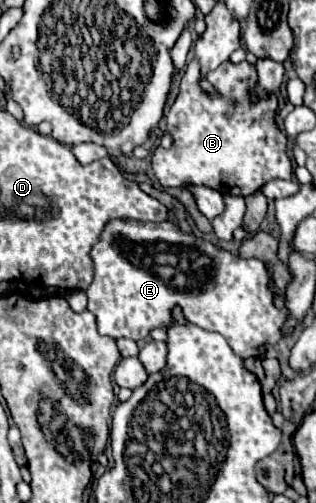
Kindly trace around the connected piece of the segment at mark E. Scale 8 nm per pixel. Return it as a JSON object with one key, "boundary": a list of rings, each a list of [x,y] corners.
{"boundary":[[[115,219],[109,221],[99,237],[99,241],[91,249],[93,261],[93,281],[85,291],[89,297],[87,309],[95,313],[97,327],[101,335],[109,335],[113,339],[145,339],[151,329],[167,327],[169,313],[175,305],[183,309],[183,315],[189,323],[195,323],[201,329],[221,333],[231,349],[239,353],[243,359],[247,357],[263,357],[269,345],[275,345],[283,339],[279,333],[279,325],[283,325],[283,311],[273,305],[273,293],[269,289],[269,277],[263,261],[259,259],[243,259],[231,255],[215,247],[209,241],[203,241],[195,235],[183,233],[177,223],[161,221],[161,223],[141,223],[133,219]]]}

